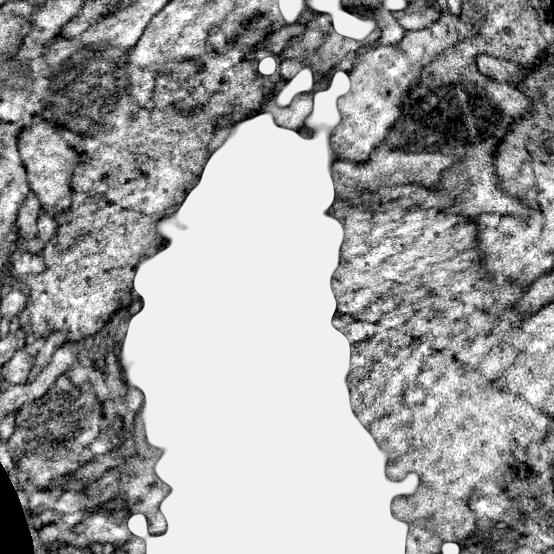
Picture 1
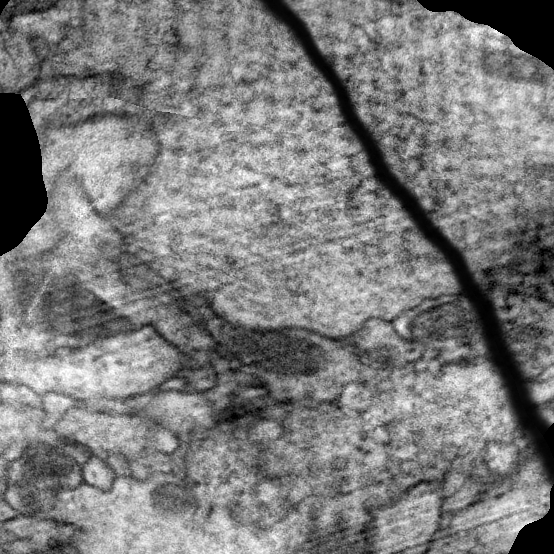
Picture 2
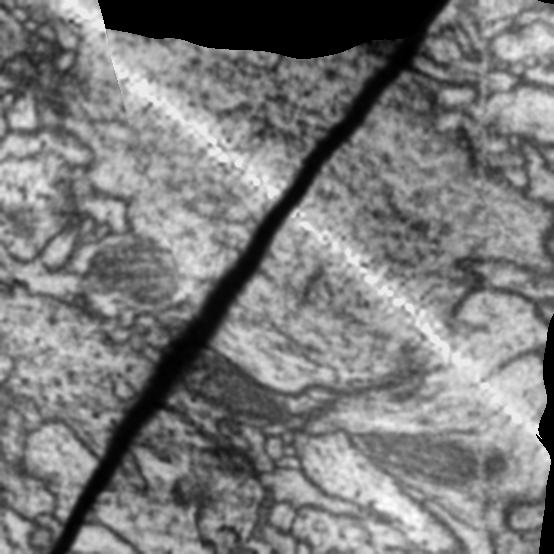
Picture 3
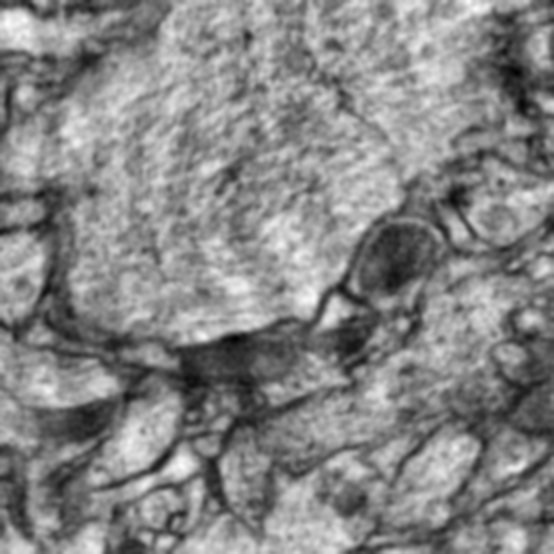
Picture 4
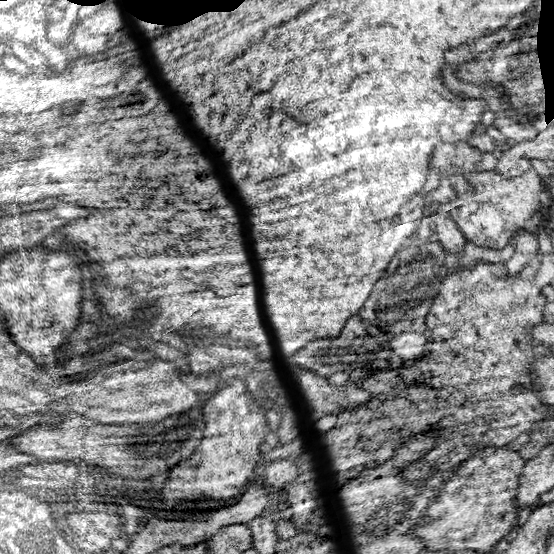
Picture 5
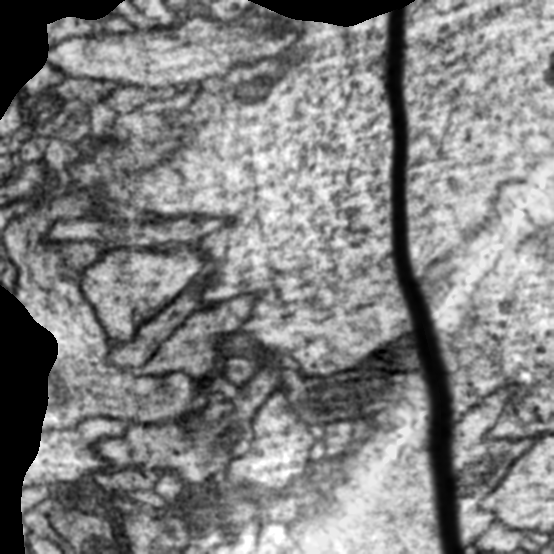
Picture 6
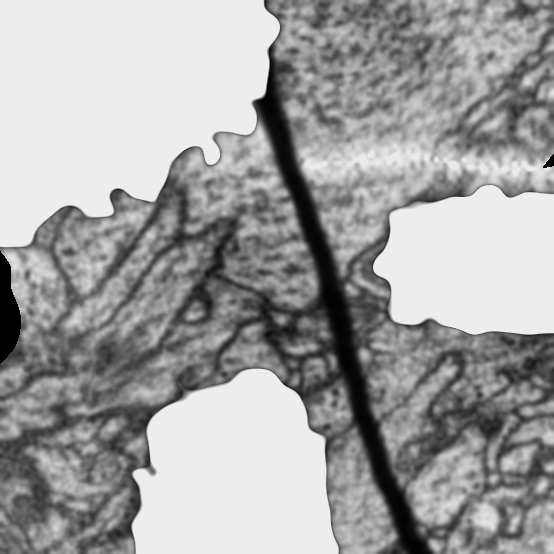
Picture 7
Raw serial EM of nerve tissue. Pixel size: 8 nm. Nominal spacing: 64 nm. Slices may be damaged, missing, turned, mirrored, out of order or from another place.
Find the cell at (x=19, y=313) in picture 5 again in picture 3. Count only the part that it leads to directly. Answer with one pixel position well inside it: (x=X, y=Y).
(x=497, y=323)

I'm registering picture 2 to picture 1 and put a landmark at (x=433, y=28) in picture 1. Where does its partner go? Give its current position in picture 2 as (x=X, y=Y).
(x=13, y=378)

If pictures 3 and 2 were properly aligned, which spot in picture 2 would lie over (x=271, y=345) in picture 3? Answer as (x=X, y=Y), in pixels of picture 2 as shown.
(x=263, y=284)

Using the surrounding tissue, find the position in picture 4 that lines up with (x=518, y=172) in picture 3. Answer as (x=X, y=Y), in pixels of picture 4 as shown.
(x=19, y=90)

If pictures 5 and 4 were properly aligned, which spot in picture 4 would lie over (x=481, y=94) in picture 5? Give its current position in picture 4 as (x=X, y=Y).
(x=529, y=69)

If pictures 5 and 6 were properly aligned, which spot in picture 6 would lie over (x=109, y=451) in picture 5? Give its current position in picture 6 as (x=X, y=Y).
(x=167, y=458)

